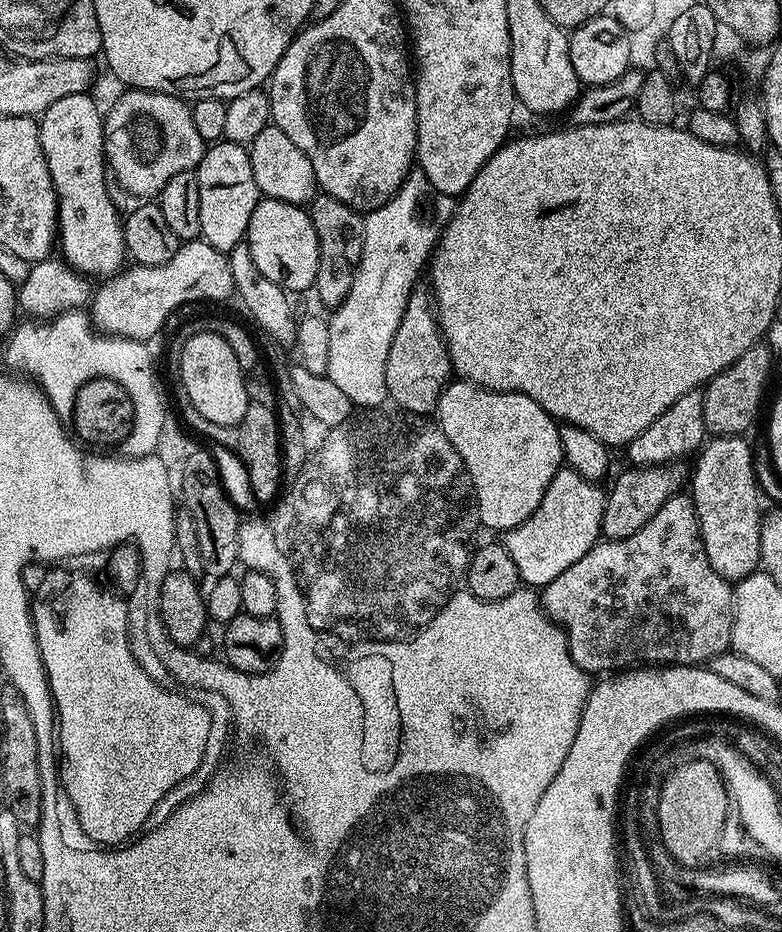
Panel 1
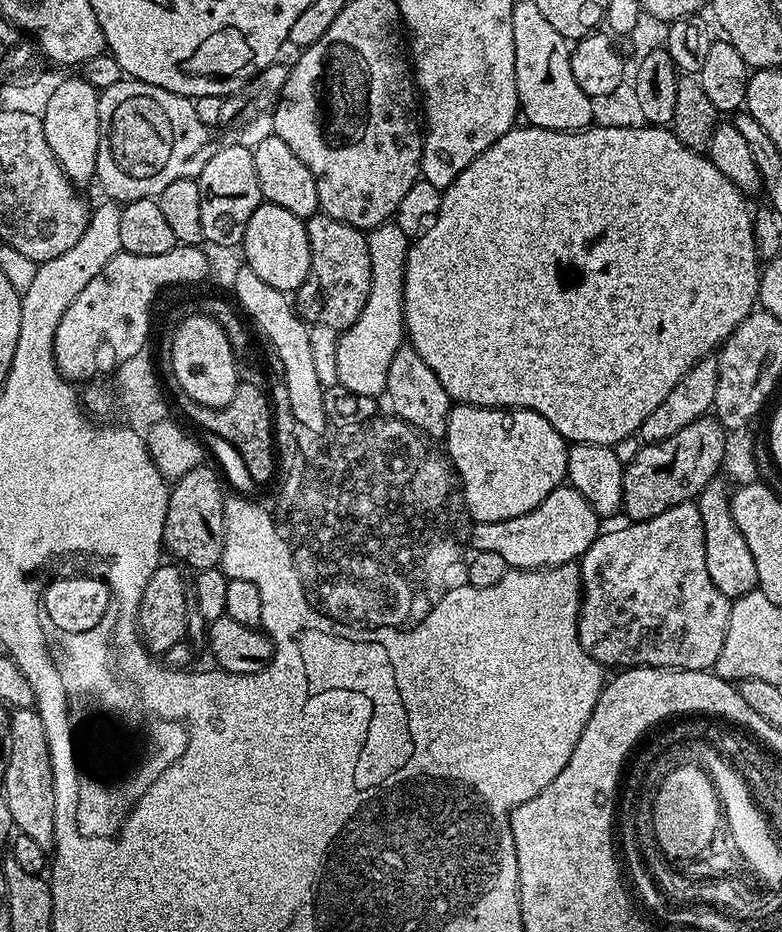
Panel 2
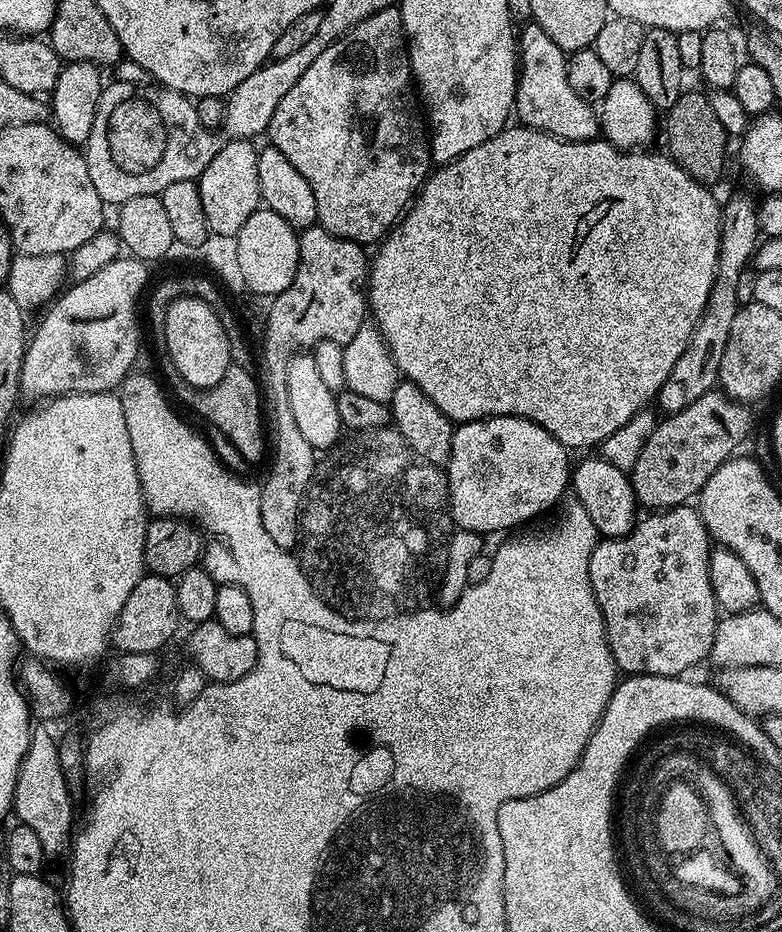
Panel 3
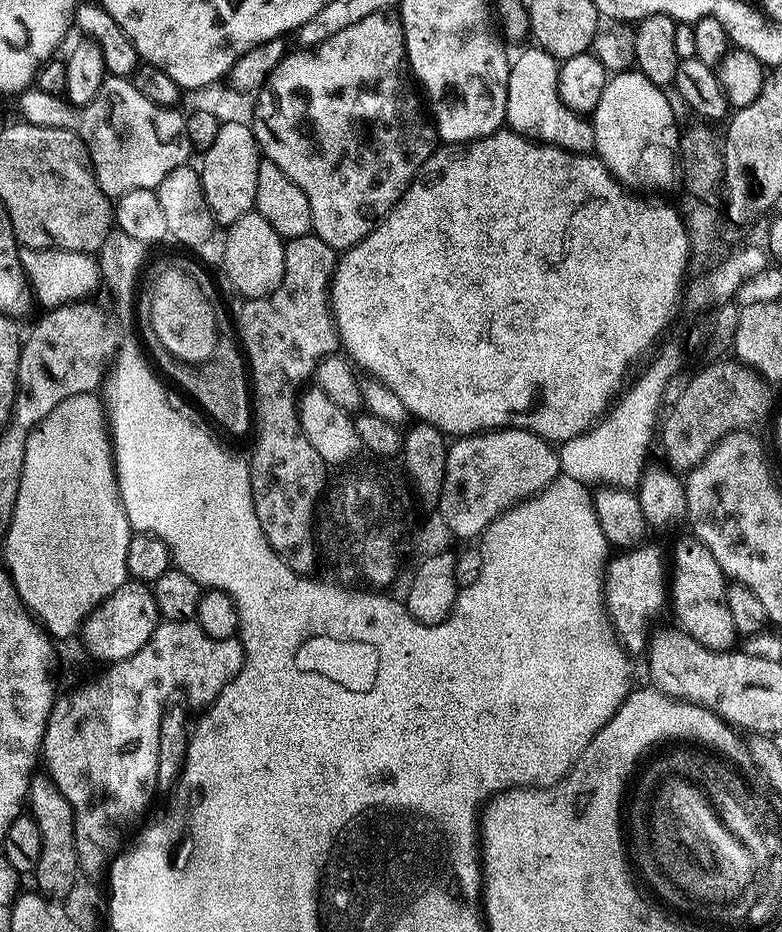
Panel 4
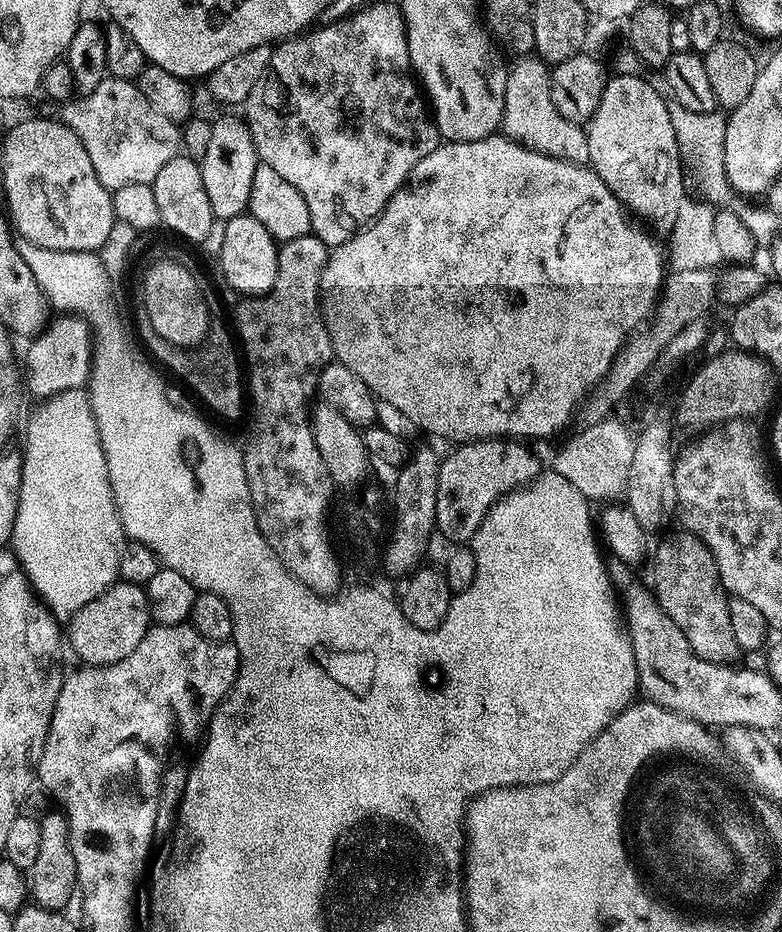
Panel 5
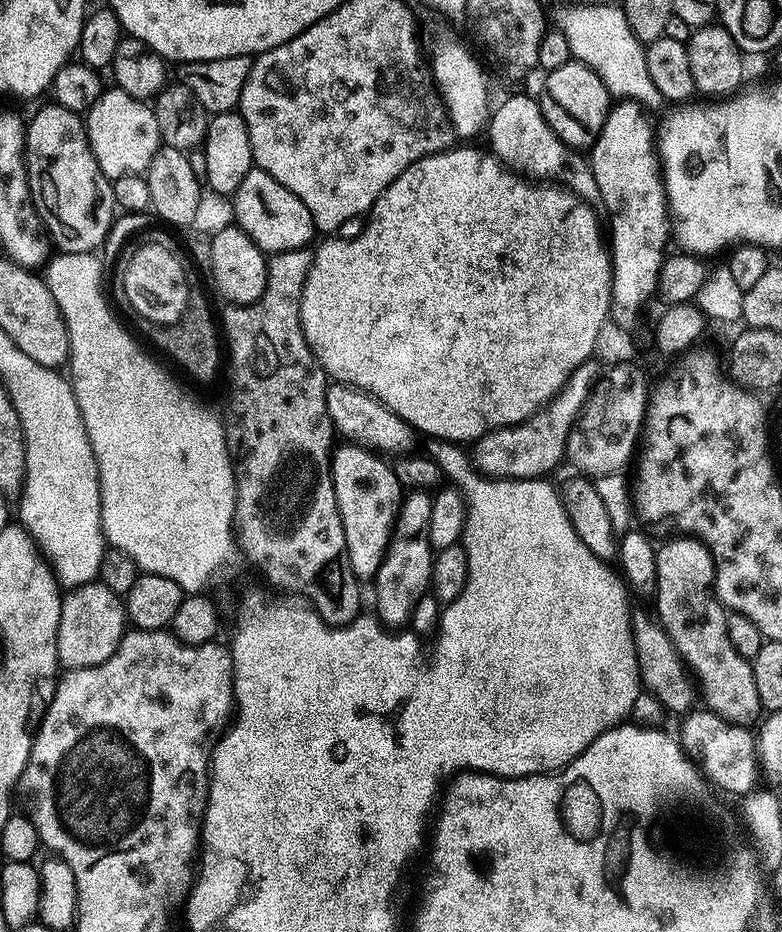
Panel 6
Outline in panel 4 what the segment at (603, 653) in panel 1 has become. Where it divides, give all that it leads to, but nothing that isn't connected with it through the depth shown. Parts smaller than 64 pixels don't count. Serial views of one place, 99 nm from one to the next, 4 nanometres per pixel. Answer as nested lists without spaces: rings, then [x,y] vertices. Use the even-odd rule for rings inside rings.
[[[641,542],[634,548],[613,555],[604,569],[604,607],[608,609],[608,618],[612,621],[612,630],[616,633],[621,648],[629,654],[643,653],[648,648],[648,627],[670,600],[666,556],[664,560],[663,550],[648,543]]]

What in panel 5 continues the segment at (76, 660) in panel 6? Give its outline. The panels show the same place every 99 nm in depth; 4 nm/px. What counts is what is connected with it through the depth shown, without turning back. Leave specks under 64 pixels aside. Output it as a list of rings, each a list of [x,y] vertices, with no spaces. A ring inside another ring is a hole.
[[[117,582],[100,596],[86,602],[77,612],[73,612],[67,624],[67,647],[68,644],[72,647],[73,654],[80,662],[88,666],[118,662],[126,658],[126,654],[130,654],[138,642],[142,642],[144,633],[150,627],[144,591],[139,584]]]

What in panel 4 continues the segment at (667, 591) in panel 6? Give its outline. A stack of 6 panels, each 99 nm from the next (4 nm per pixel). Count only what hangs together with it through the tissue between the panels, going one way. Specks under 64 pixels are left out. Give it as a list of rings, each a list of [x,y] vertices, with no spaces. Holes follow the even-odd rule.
[[[691,534],[685,536],[685,540],[677,546],[673,560],[672,557],[670,560],[670,606],[676,610],[679,627],[685,635],[712,651],[727,652],[735,645],[732,643],[738,639],[738,633],[726,606],[728,584],[724,571],[701,540]]]

